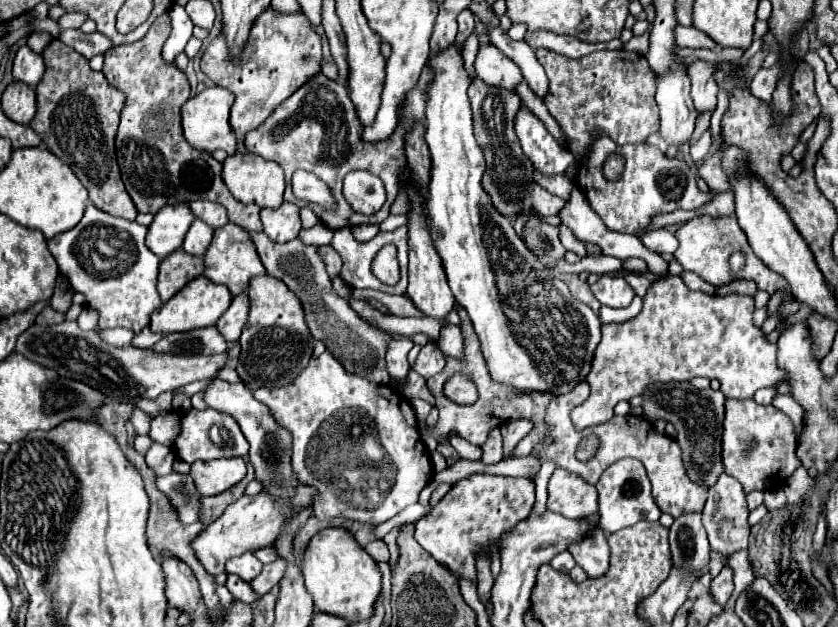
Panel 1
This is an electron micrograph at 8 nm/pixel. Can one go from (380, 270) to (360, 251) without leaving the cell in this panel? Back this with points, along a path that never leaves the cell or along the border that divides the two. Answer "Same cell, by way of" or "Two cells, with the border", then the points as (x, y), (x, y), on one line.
Two cells, with the border (393, 244), (386, 244), (378, 252), (378, 254), (376, 254), (376, 257), (374, 258), (374, 261), (371, 265)

